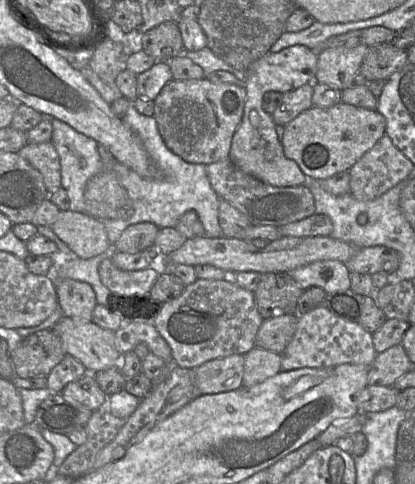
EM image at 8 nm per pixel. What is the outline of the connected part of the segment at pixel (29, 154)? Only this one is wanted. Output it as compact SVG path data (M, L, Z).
M51 141L27 143L18 154L42 174L48 196L62 187L60 158Z

